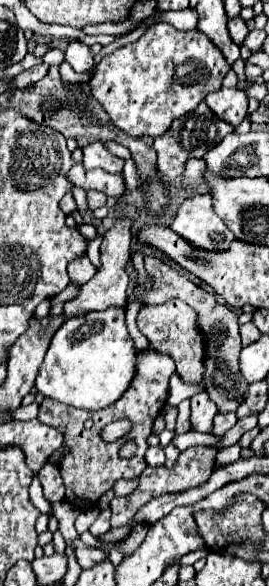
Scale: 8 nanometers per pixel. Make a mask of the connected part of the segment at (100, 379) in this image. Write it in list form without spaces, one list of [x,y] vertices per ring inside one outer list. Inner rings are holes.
[[[107,308],[89,312],[83,318],[69,318],[55,332],[35,378],[35,388],[45,398],[77,408],[99,410],[123,396],[135,376],[135,362],[137,352],[125,326],[125,310]]]

